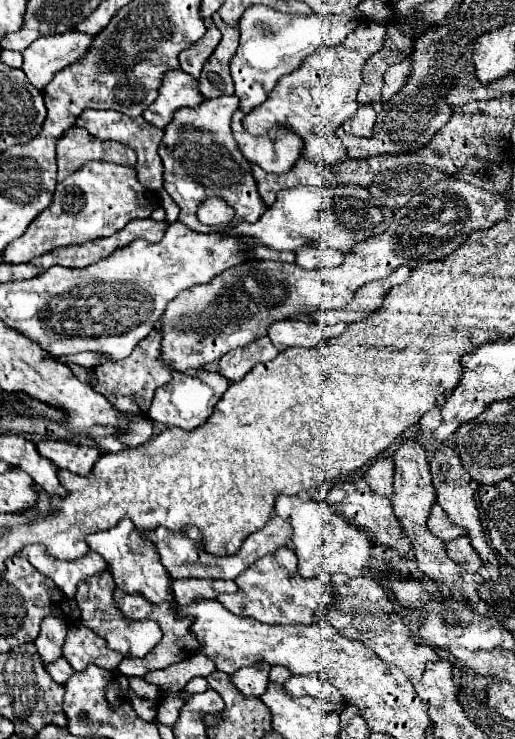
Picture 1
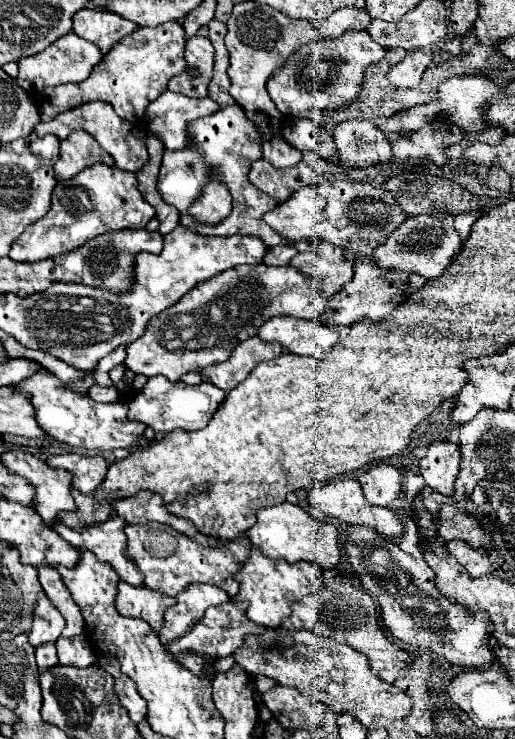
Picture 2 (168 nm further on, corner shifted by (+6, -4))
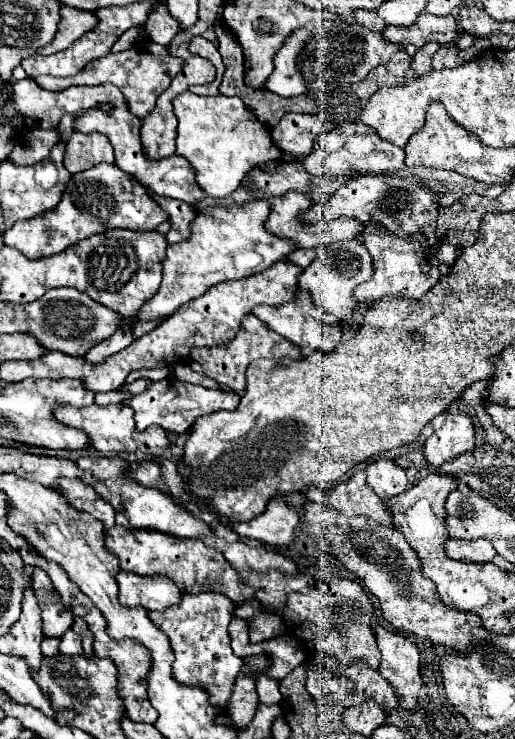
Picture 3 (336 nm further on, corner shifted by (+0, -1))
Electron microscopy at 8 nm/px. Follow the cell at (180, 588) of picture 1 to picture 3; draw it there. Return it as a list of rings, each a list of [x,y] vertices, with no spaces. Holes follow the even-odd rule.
[[[219,592],[203,594],[185,594],[177,606],[167,608],[165,612],[149,612],[153,624],[169,636],[171,648],[175,652],[173,676],[177,682],[187,686],[201,686],[211,694],[211,704],[225,708],[235,676],[241,672],[243,660],[237,658],[231,650],[231,638],[227,626],[231,622],[231,598]]]

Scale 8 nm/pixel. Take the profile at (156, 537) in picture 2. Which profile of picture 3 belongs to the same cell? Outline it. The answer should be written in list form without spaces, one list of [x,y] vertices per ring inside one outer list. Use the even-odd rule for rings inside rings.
[[[117,524],[107,530],[105,546],[119,556],[119,564],[125,572],[133,572],[139,576],[167,576],[179,586],[181,594],[221,592],[233,602],[245,602],[255,594],[255,590],[243,584],[239,576],[231,574],[231,566],[219,550],[207,548],[195,538],[177,538],[173,534],[151,528],[125,528]]]

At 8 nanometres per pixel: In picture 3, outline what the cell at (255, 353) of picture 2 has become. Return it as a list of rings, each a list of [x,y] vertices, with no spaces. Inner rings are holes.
[[[249,314],[243,320],[239,334],[231,342],[227,342],[227,346],[217,346],[215,350],[195,350],[195,354],[191,354],[191,358],[187,358],[187,362],[195,372],[213,378],[215,382],[219,382],[221,386],[225,386],[237,394],[243,394],[243,390],[245,390],[245,368],[249,366],[251,360],[257,360],[257,358],[271,358],[271,360],[301,358],[301,348],[291,344],[287,338],[275,334],[263,322],[259,322],[259,318]]]

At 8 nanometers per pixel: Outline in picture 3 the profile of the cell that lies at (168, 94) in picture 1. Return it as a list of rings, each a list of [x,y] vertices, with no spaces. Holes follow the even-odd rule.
[[[183,92],[173,100],[173,112],[179,120],[177,154],[191,160],[197,172],[199,188],[213,198],[225,198],[235,192],[243,176],[255,166],[277,160],[281,150],[271,142],[267,128],[245,108],[241,98],[195,96]]]

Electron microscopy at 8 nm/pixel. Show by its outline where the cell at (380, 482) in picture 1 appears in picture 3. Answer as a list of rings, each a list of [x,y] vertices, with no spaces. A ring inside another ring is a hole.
[[[389,458],[369,464],[365,474],[367,474],[367,484],[375,490],[375,494],[383,502],[405,492],[409,484],[405,470],[395,460],[389,460]]]

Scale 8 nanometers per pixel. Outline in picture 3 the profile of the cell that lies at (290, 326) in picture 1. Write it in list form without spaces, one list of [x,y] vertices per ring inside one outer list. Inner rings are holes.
[[[299,290],[295,302],[287,302],[283,306],[257,306],[253,314],[273,332],[281,334],[283,338],[289,338],[289,342],[301,346],[301,348],[311,348],[315,352],[333,352],[339,342],[341,342],[341,320],[333,314],[327,314],[321,310],[317,304],[313,304],[313,298],[309,292]]]

